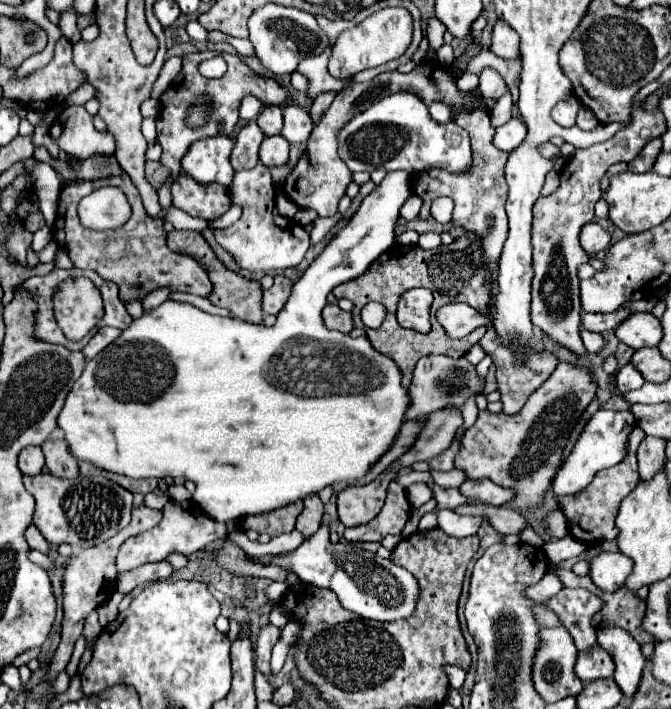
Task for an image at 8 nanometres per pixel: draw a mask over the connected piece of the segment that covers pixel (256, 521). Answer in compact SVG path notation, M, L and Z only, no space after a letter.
M295 501L287 507L275 509L271 513L261 513L261 515L251 515L241 519L241 527L243 529L253 529L257 533L267 533L271 537L281 535L281 533L289 533L295 529L295 519L303 509L303 501Z

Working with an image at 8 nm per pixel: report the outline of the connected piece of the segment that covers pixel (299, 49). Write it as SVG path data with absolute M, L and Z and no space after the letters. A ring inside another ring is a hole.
M267 3L255 9L247 21L247 27L249 27L249 41L253 43L257 59L275 75L293 73L301 59L315 57L329 45L327 35L323 35L311 13L293 7L283 7L277 3Z

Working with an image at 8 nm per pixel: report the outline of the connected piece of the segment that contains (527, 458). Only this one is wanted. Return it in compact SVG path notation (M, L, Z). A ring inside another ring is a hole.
M559 363L553 375L527 399L525 407L517 415L505 415L505 413L489 413L479 411L479 417L471 429L465 431L461 439L461 449L455 455L455 467L465 473L467 479L481 479L487 477L493 483L507 487L515 493L511 499L513 509L523 511L523 509L535 509L545 501L545 493L557 473L557 469L563 465L563 449L569 441L569 435L575 427L575 423L581 419L583 411L587 405L595 399L597 391L597 381L595 375L591 373L589 367L581 365L571 365L571 363Z

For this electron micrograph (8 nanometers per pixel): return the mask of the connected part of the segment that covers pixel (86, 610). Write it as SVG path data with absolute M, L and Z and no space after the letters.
M145 505L141 507L135 507L133 509L133 519L131 523L121 529L115 537L107 539L105 543L101 545L95 545L91 549L83 549L81 553L69 557L67 565L65 565L65 573L63 573L63 629L61 629L61 643L49 663L49 669L47 669L47 675L41 683L51 683L69 663L71 659L71 653L73 653L73 645L75 641L79 639L79 635L83 633L83 621L85 617L97 609L115 589L115 577L117 577L117 569L115 569L115 557L117 557L117 551L121 547L121 543L125 539L129 539L131 535L139 535L151 527L155 527L163 517L163 511L159 509L149 509Z

